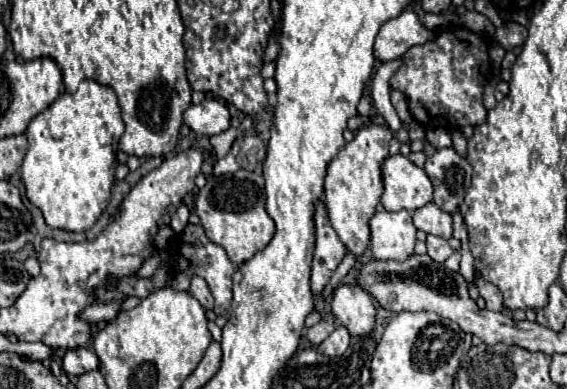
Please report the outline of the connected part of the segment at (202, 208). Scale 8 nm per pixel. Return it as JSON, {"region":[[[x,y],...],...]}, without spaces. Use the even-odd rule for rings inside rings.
{"region":[[[237,170],[235,174],[221,174],[207,178],[207,184],[199,190],[195,212],[207,238],[221,248],[225,248],[233,264],[243,264],[251,260],[259,250],[271,242],[275,232],[275,222],[265,212],[263,176],[249,170]]]}

